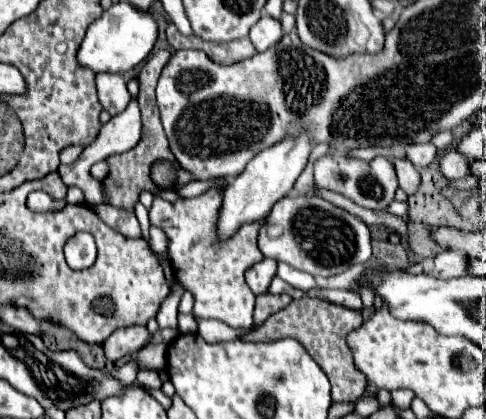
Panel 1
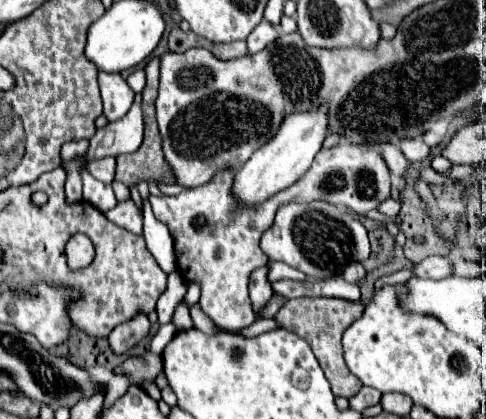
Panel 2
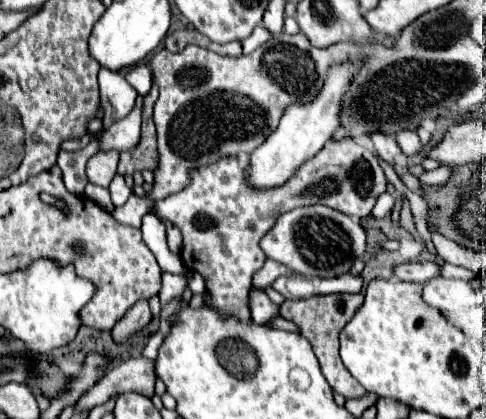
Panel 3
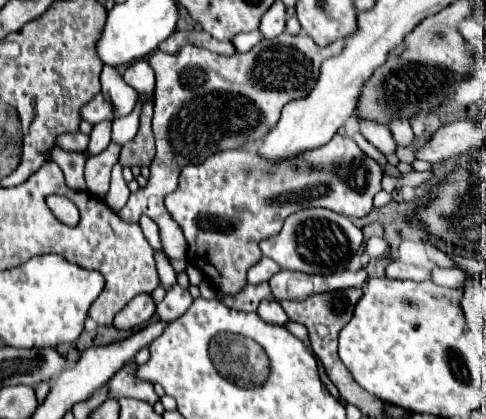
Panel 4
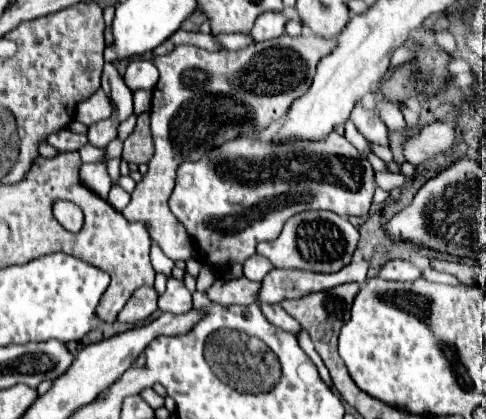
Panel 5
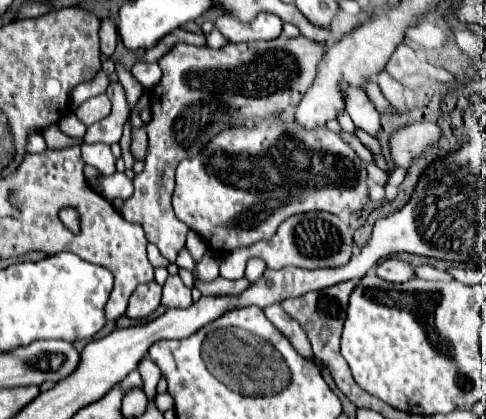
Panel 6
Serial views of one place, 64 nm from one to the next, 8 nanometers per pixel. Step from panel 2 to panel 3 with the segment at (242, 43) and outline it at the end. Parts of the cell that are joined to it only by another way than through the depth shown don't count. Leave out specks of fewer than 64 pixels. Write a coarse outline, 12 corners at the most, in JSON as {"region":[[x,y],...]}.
{"region":[[216,44],[220,56],[240,56],[242,44]]}

